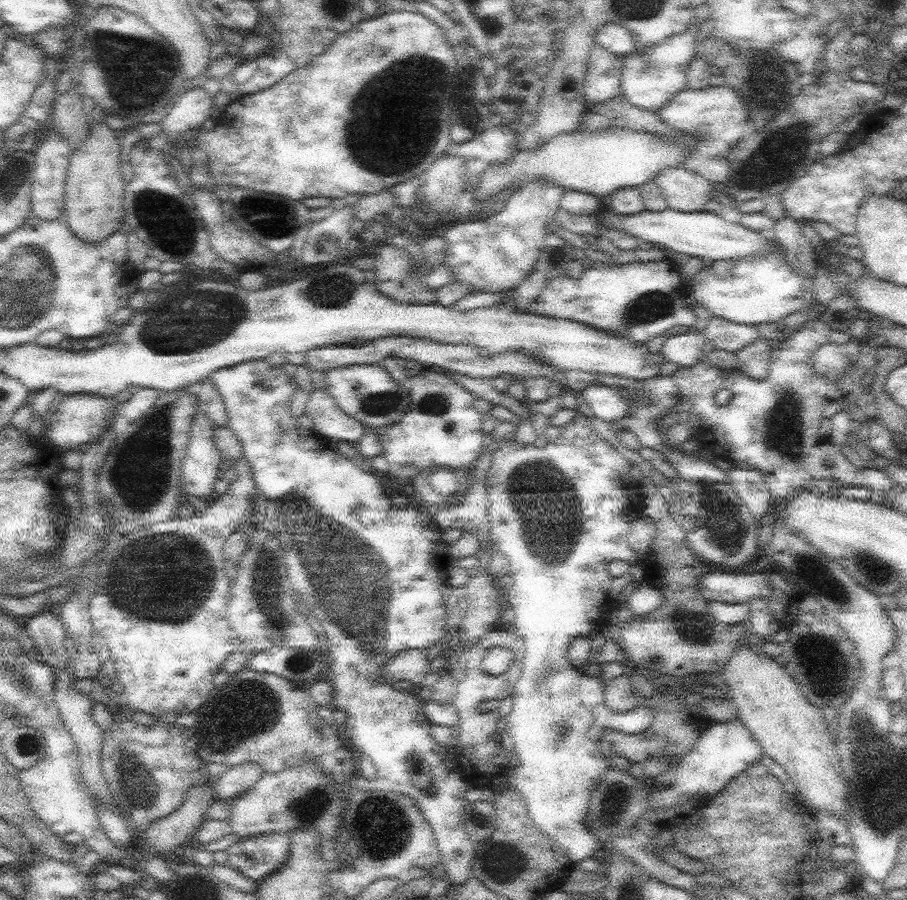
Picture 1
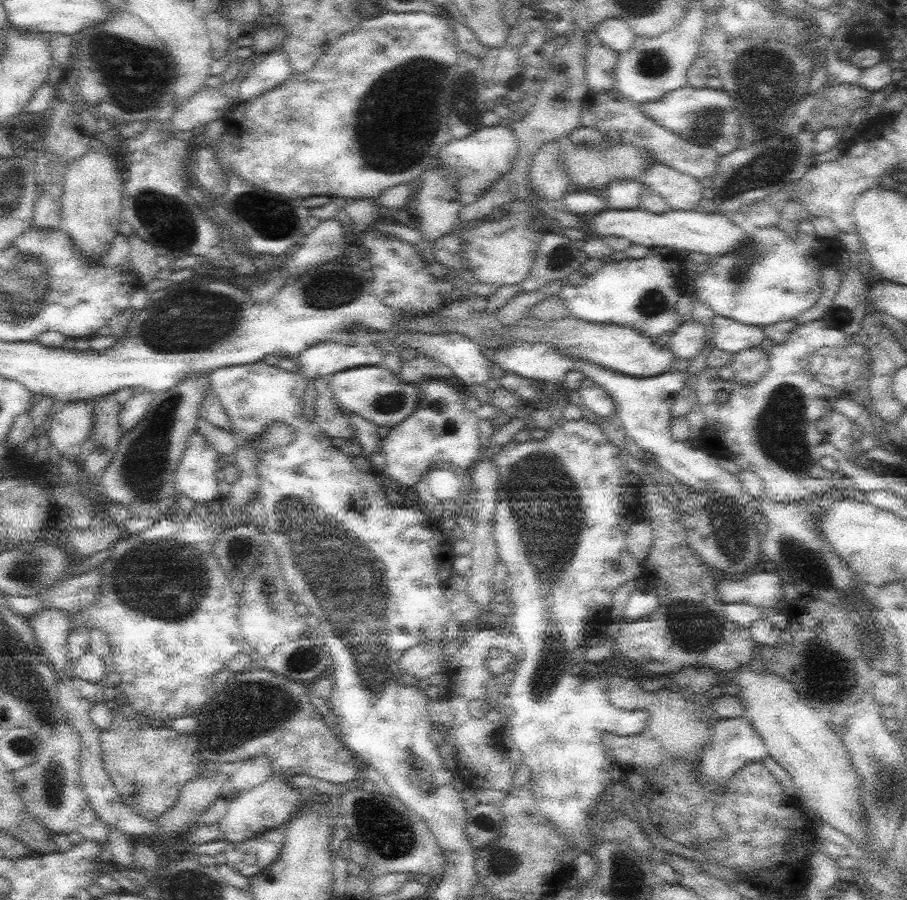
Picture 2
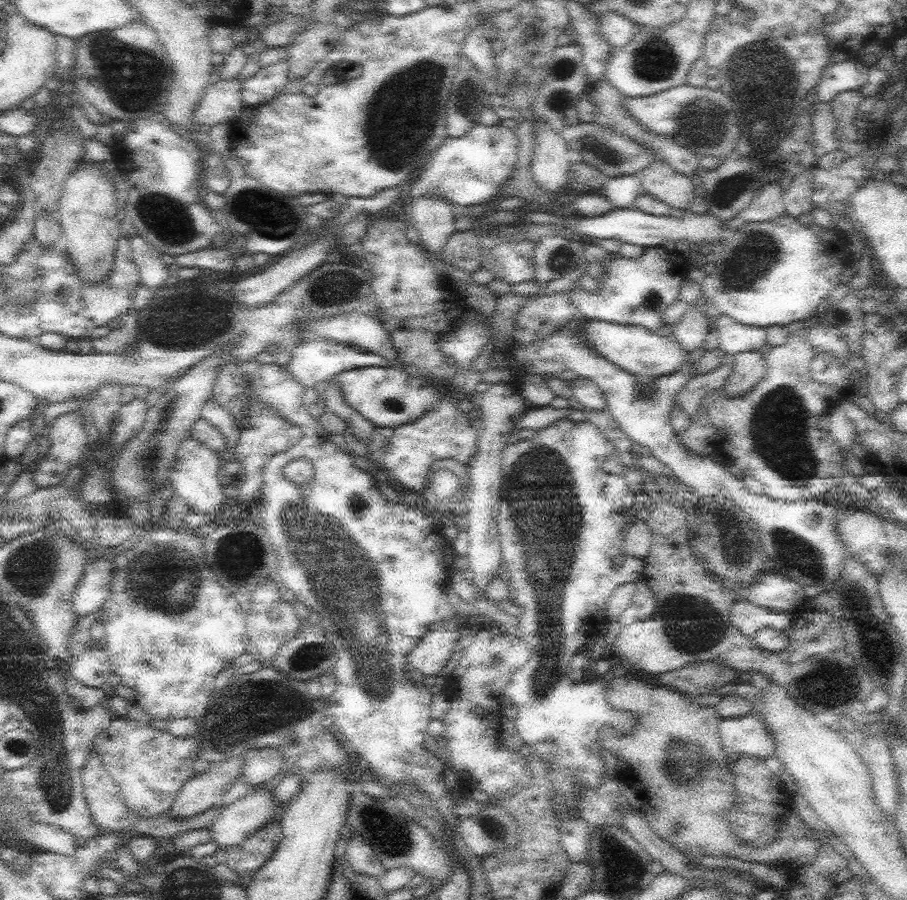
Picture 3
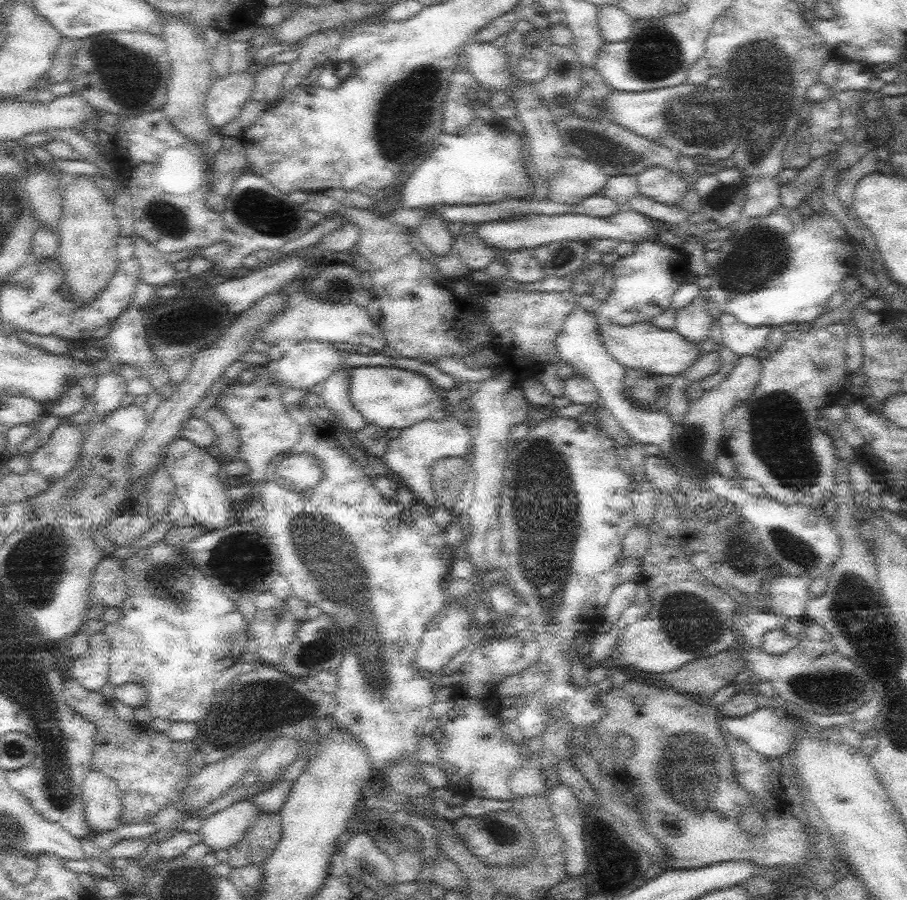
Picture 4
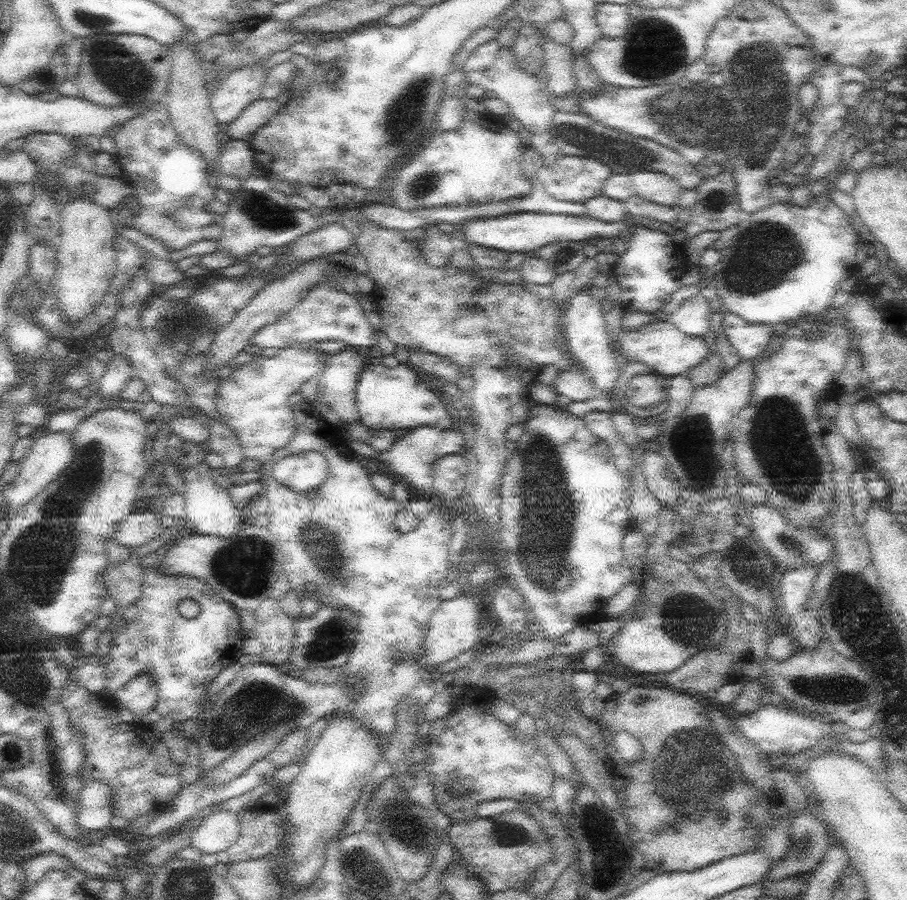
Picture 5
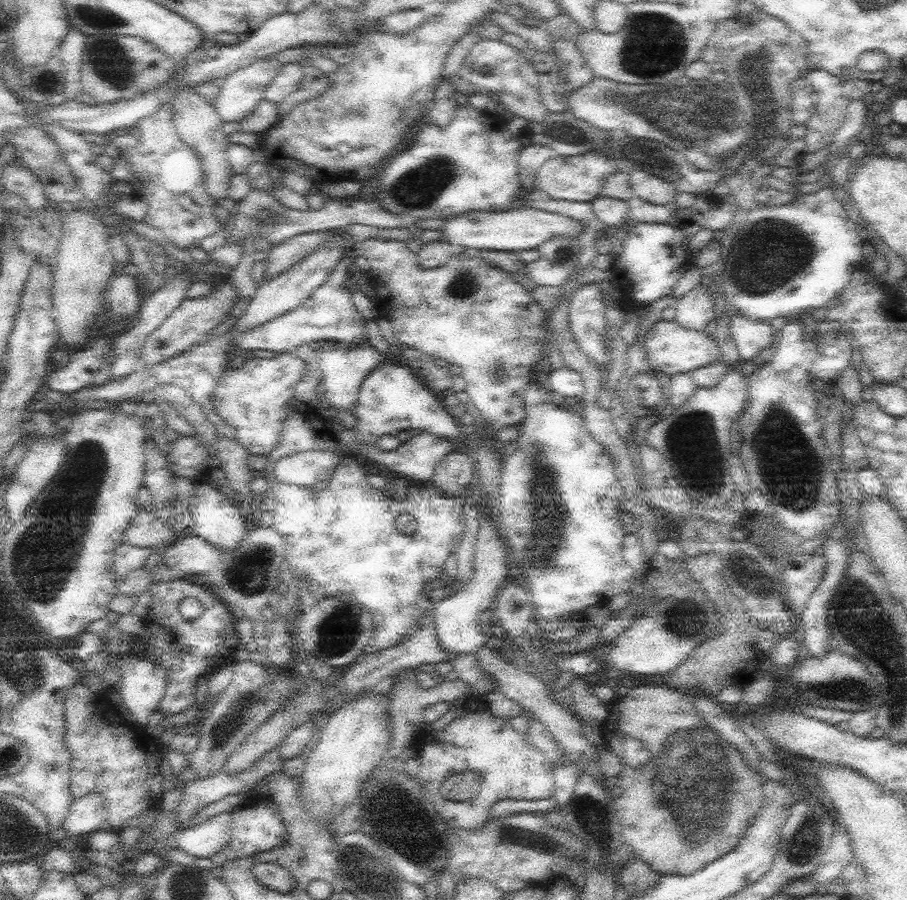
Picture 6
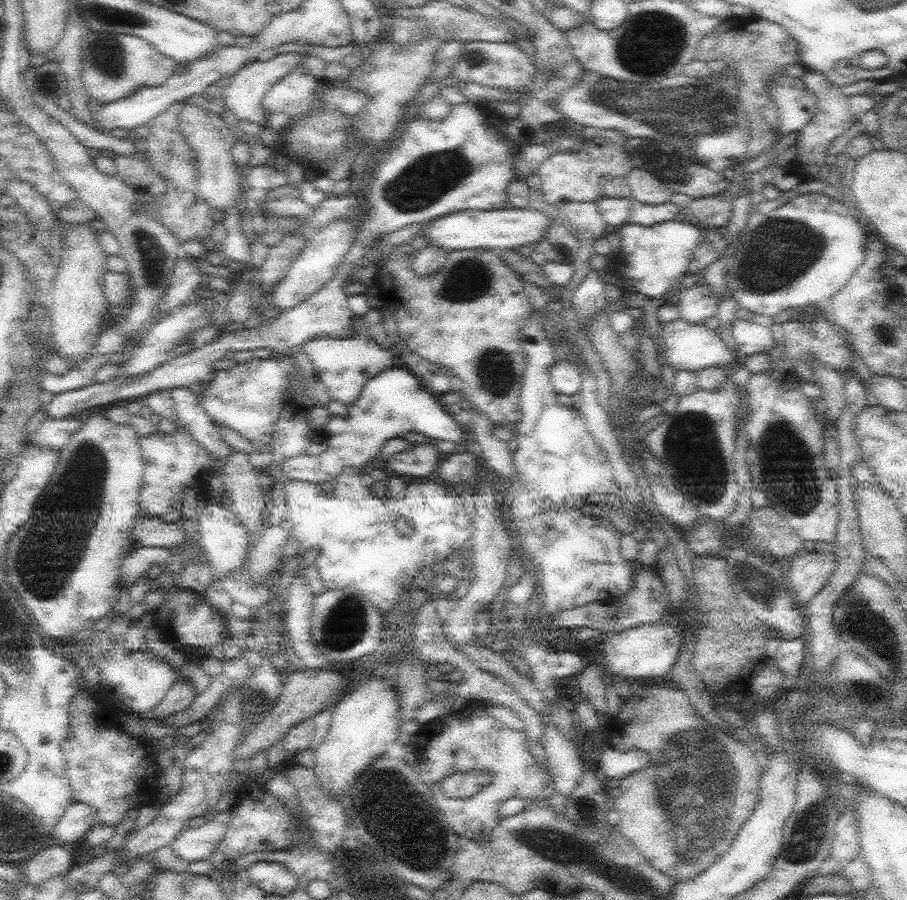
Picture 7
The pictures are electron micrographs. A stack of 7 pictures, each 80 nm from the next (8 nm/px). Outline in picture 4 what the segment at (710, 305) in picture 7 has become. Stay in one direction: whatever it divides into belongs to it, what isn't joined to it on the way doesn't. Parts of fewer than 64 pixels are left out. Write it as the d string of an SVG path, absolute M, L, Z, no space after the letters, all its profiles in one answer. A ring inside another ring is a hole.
M694 298L688 306L677 312L673 329L692 344L701 345L711 335L713 317L708 311L709 299Z

